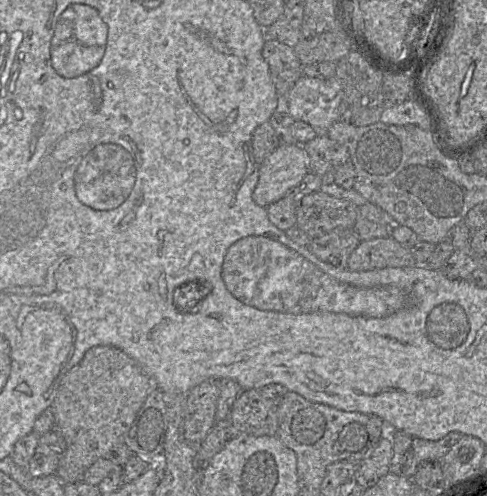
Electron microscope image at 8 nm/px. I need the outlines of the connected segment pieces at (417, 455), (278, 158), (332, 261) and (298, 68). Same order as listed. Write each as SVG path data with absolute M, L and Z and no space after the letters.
M449 432L436 441L412 438L410 447L403 458L401 475L412 479L423 462L440 461L462 436L459 432Z
M280 144L259 165L259 178L252 199L266 208L287 196L307 173L308 161L303 146Z
M336 228L312 239L309 250L322 262L337 269L347 269L347 262L360 240L352 228Z
M267 38L262 55L269 66L271 80L277 93L280 97L285 97L303 75L303 66L296 57L293 47Z

